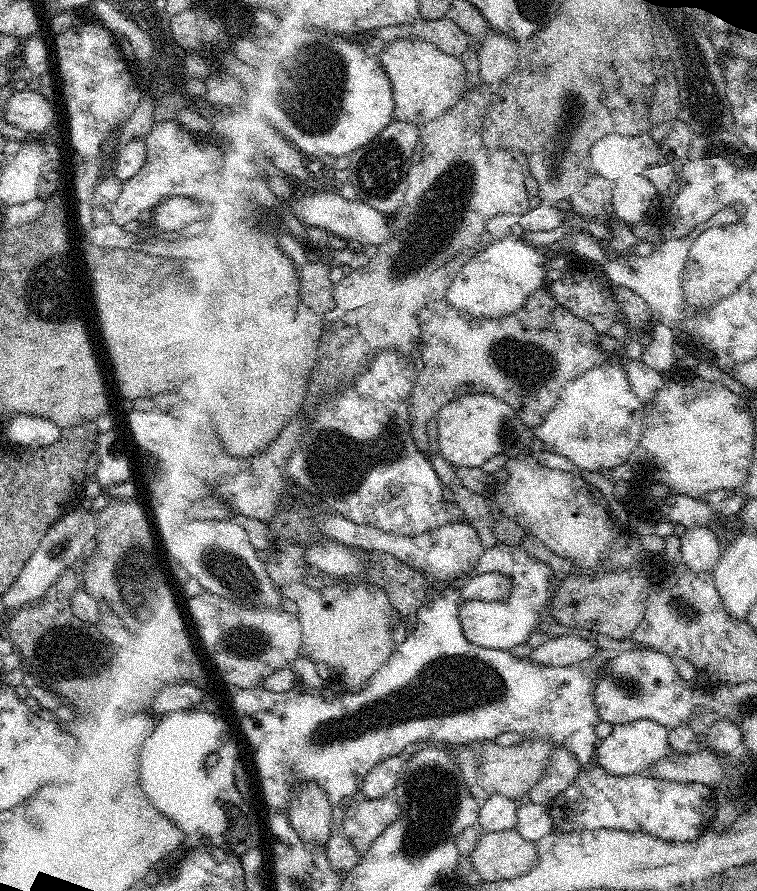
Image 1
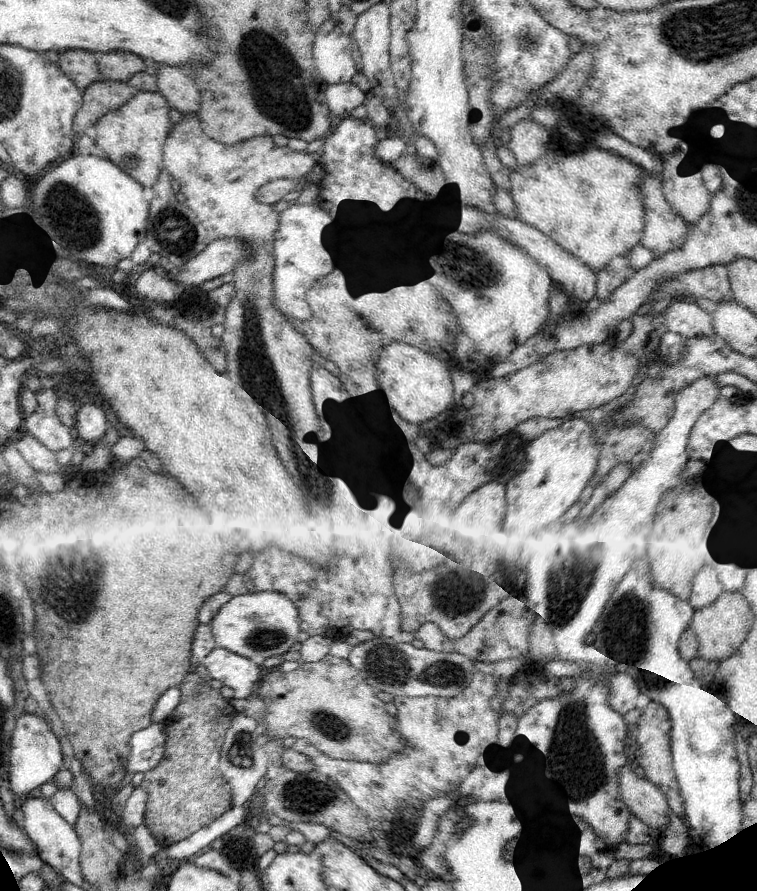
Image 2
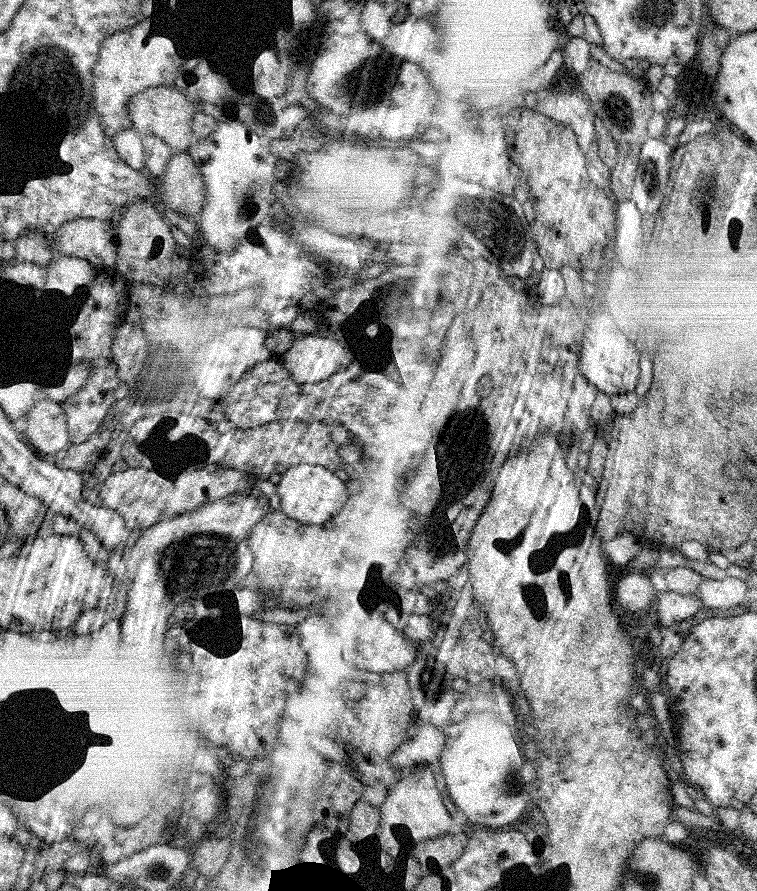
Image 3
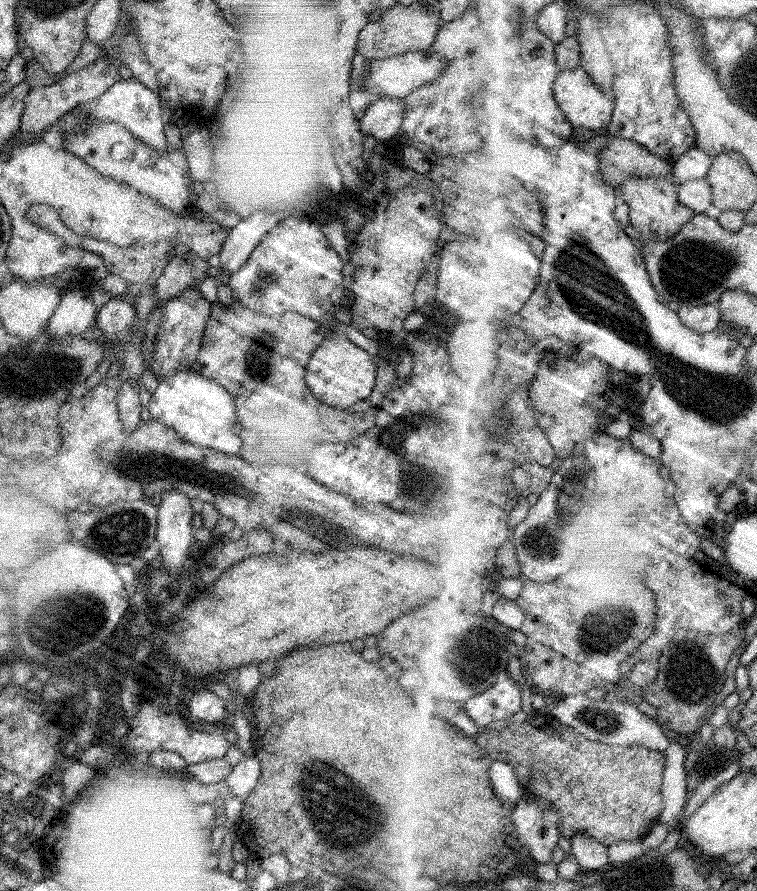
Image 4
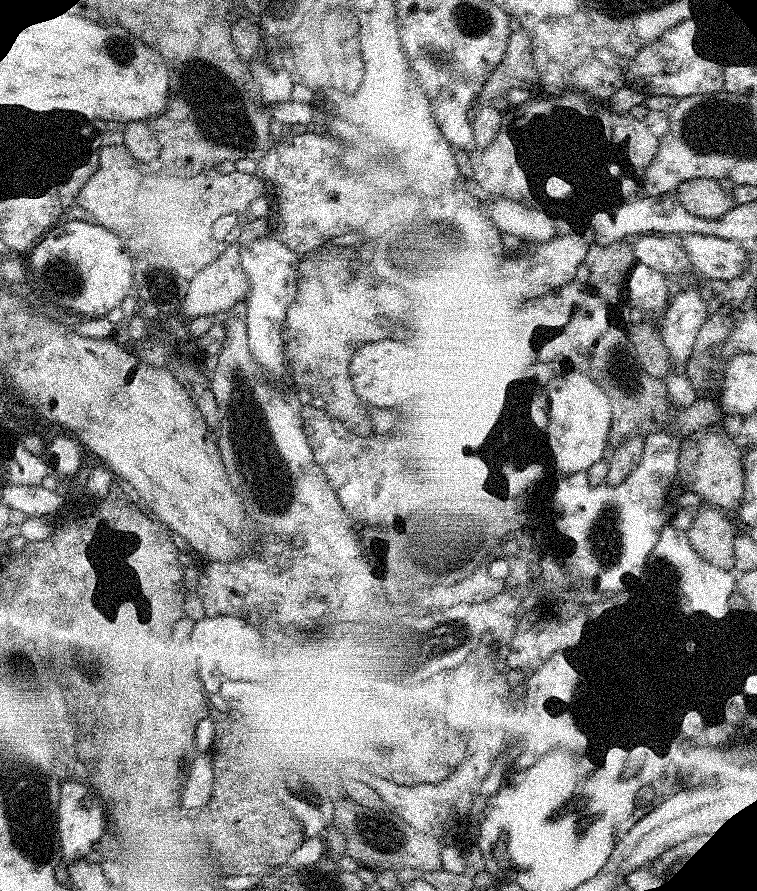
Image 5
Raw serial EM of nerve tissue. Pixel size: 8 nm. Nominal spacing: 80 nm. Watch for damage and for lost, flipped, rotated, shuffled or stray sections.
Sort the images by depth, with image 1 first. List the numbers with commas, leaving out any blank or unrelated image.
1, 4, 2, 5, 3

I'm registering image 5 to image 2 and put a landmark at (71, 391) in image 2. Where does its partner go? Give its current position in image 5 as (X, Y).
(41, 422)

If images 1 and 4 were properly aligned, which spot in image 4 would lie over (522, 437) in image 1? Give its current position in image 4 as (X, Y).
(333, 327)

